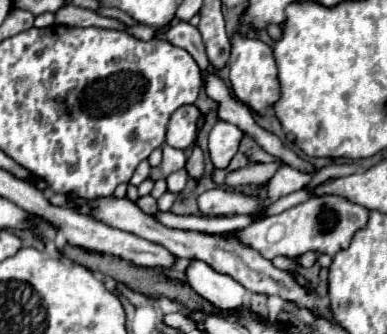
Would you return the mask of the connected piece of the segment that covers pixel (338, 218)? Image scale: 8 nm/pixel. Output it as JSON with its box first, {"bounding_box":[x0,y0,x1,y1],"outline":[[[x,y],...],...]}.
{"bounding_box":[220,195,368,261],"outline":[[[318,195],[306,203],[300,203],[292,209],[280,213],[280,215],[256,221],[246,229],[220,233],[220,237],[226,237],[226,239],[232,237],[238,243],[258,251],[262,257],[266,257],[270,261],[278,255],[296,259],[308,251],[328,253],[332,257],[338,251],[346,249],[346,245],[350,245],[354,231],[362,229],[366,225],[366,221],[368,221],[368,209],[366,207],[356,205],[356,203],[352,203],[344,197],[338,197],[338,195]]]}

